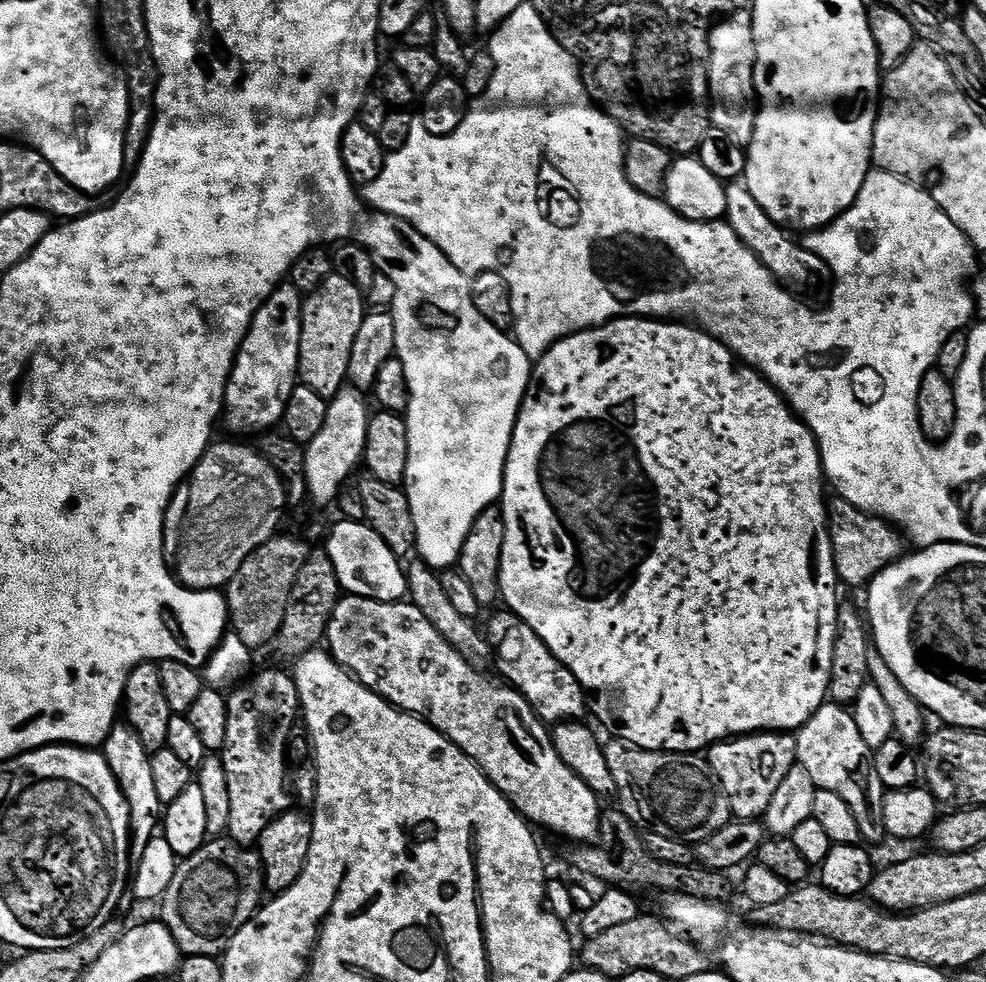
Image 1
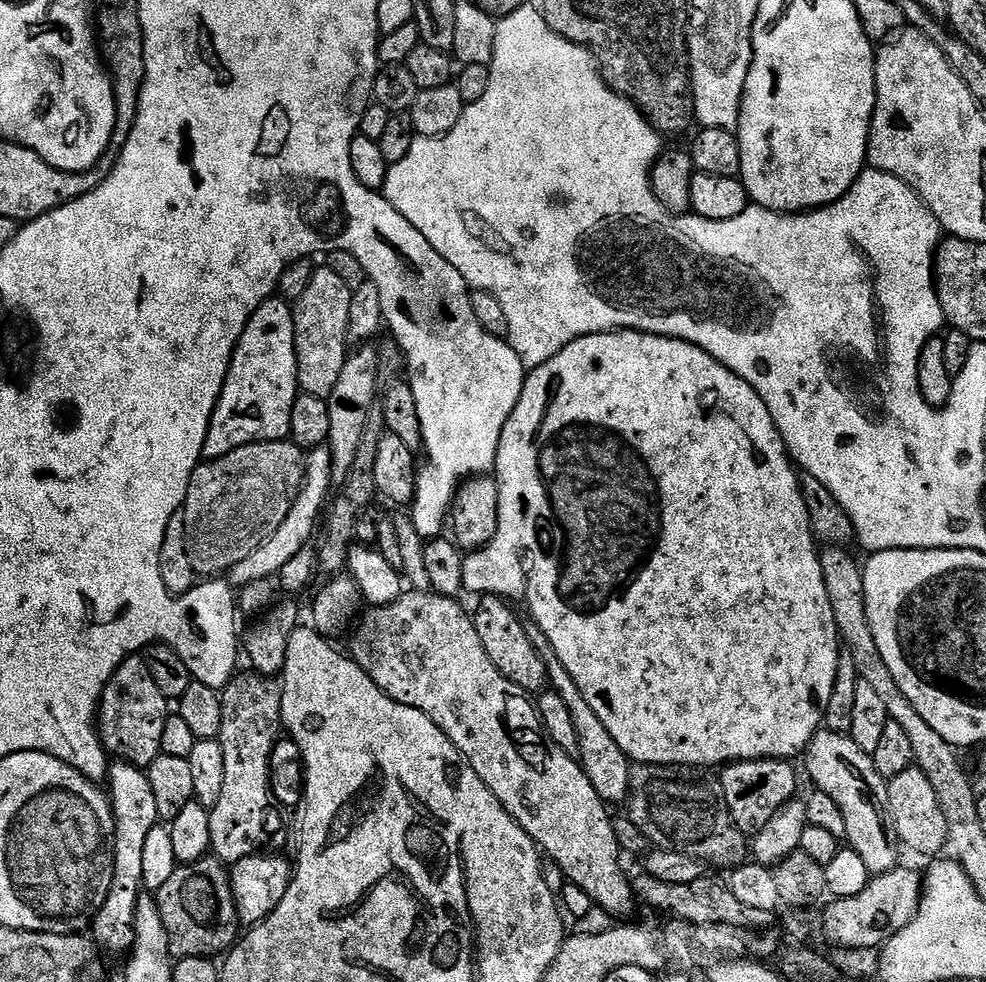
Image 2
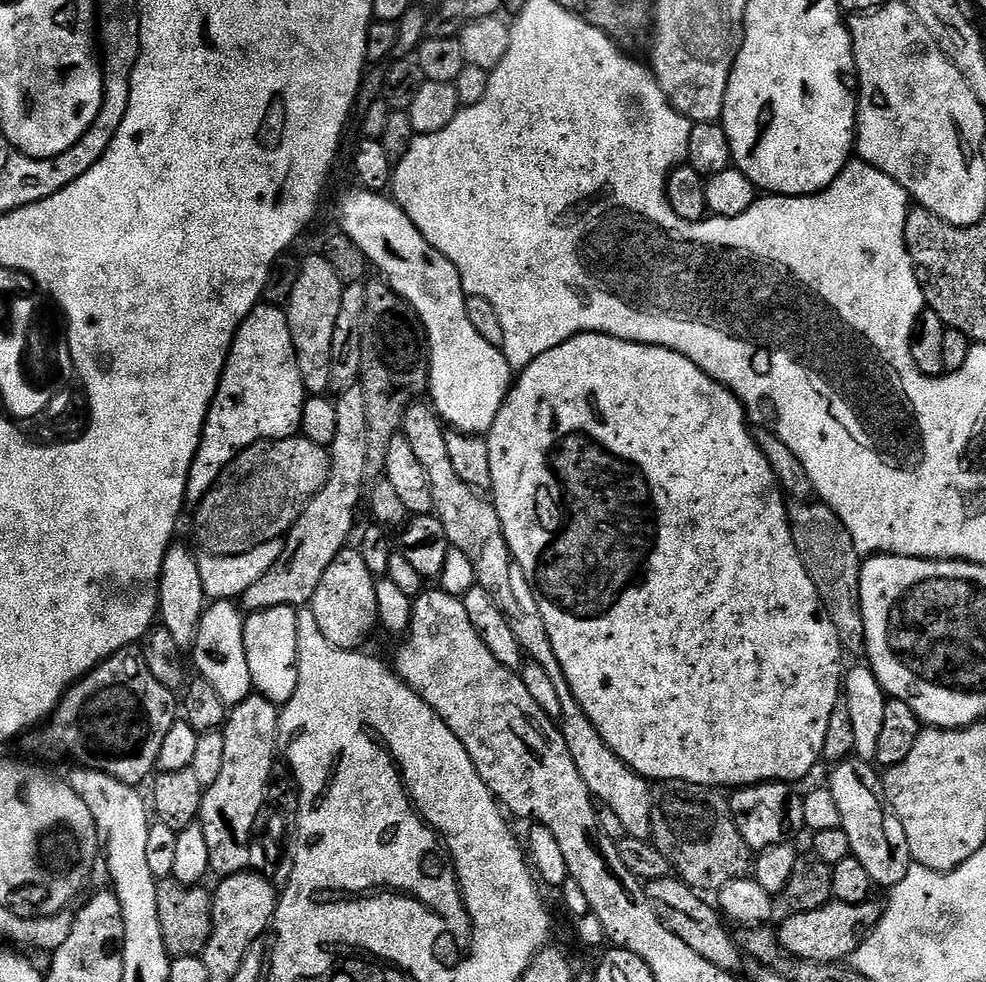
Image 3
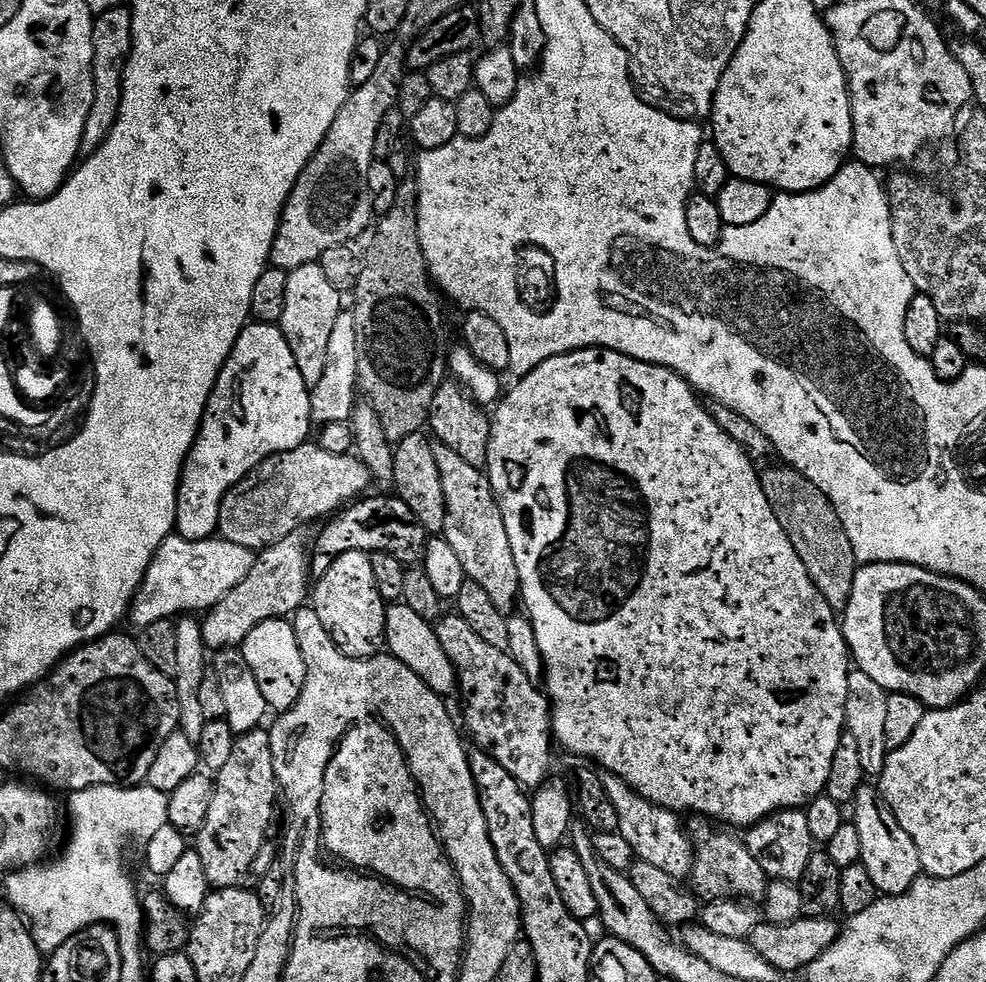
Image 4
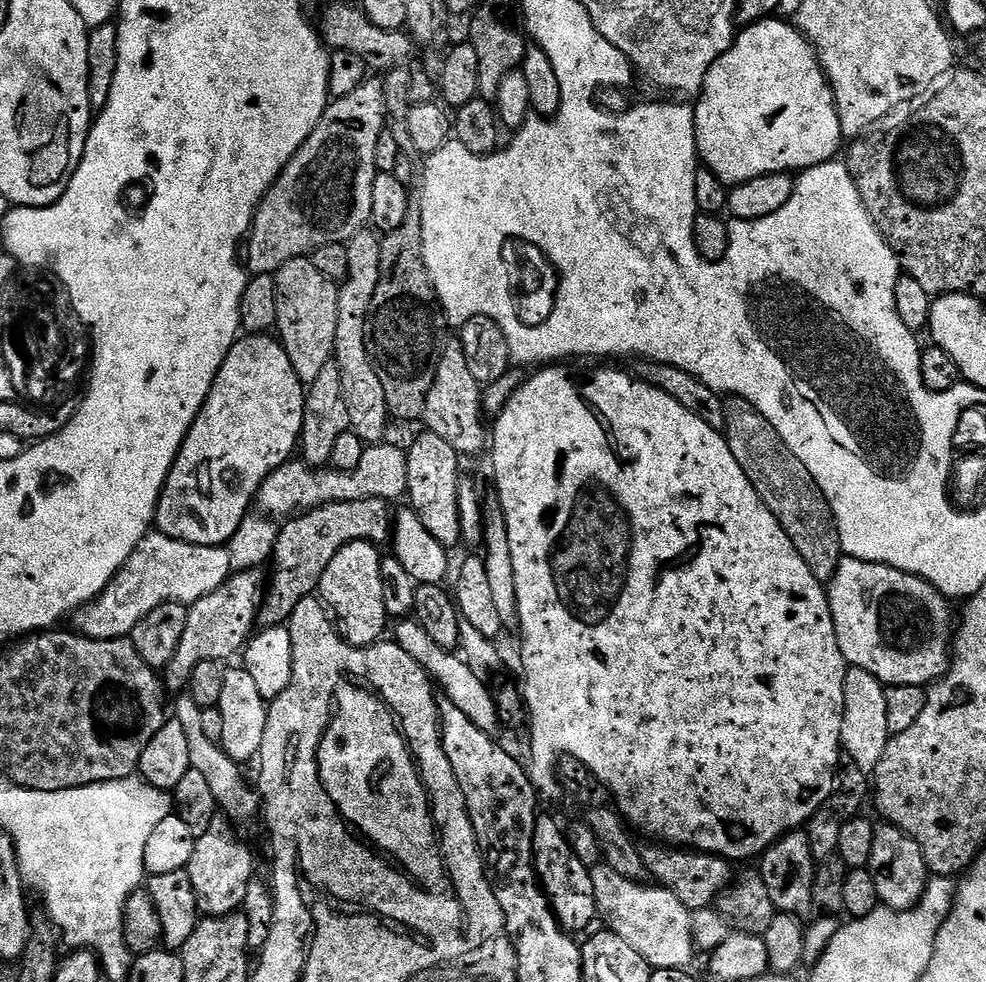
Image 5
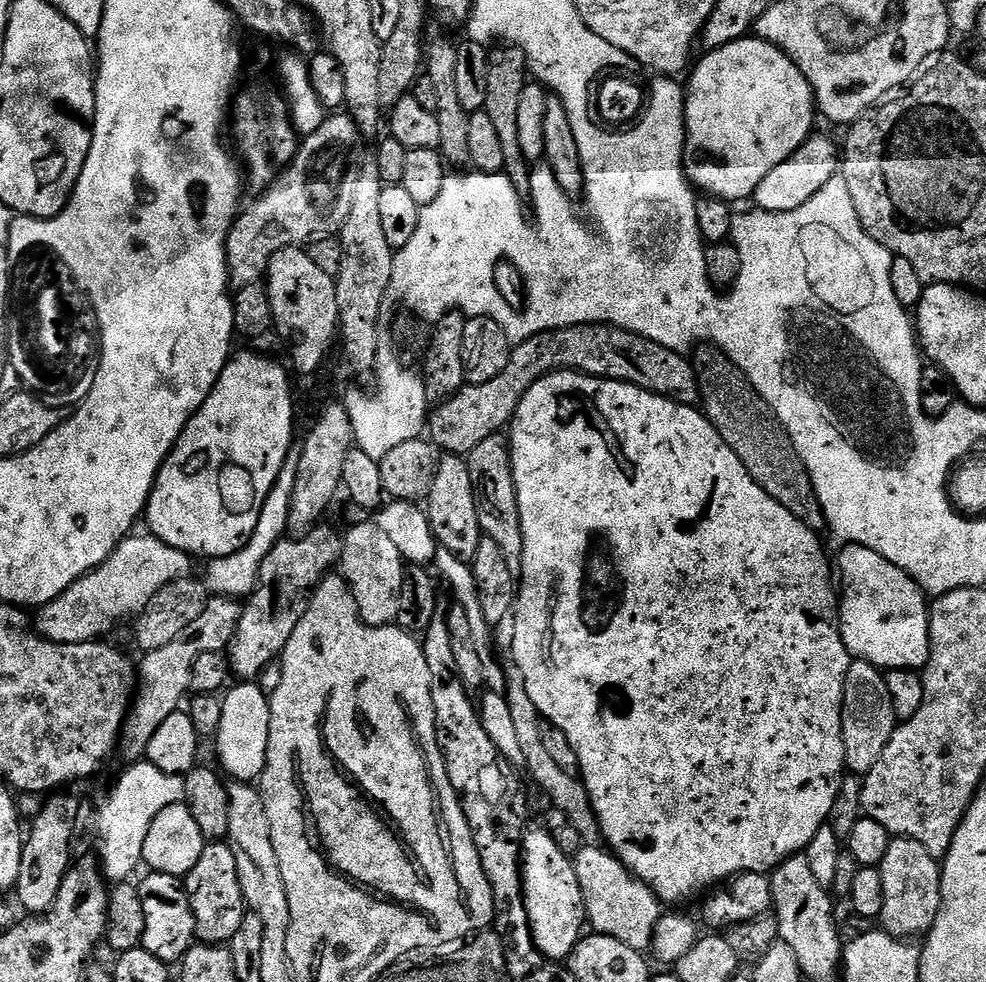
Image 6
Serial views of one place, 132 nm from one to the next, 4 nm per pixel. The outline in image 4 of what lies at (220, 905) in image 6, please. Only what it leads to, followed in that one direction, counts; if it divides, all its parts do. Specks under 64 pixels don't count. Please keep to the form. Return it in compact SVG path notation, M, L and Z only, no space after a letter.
M261 726L241 732L234 742L234 754L214 776L214 791L210 798L210 810L206 814L206 822L195 837L194 850L202 858L202 866L206 866L206 878L213 889L239 888L252 872L260 851L264 848L264 839L268 836L268 827L272 824L275 814L275 804L278 804L278 785L274 770L274 754L272 753L272 733L267 727Z

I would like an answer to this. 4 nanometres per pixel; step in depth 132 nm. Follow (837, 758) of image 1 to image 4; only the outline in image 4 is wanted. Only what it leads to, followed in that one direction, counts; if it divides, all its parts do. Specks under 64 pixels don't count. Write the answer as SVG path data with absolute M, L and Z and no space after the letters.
M879 787L860 788L854 801L855 808L854 823L862 838L860 863L866 866L877 893L897 896L910 890L910 886L922 875L918 846L914 846L914 838L910 838L910 834L906 834L906 830L902 830L898 818L894 818L894 810L890 810Z

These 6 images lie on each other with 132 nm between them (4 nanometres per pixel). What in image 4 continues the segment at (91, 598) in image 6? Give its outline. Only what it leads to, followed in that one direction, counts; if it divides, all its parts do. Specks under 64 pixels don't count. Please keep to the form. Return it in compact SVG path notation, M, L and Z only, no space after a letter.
M178 534L168 536L158 546L146 574L142 578L140 588L136 592L136 597L132 600L130 609L130 620L136 623L137 629L150 626L150 622L159 620L172 620L181 614L204 614L208 609L213 608L242 578L250 574L250 570L256 564L257 553L246 546L234 546L234 542L226 542L219 538L211 540L187 540Z

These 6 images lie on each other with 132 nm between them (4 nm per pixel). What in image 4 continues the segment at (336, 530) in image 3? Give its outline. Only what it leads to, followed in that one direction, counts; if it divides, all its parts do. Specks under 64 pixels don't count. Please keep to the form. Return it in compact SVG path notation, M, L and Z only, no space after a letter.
M304 530L286 534L286 538L274 542L274 546L263 549L257 555L256 564L250 570L250 574L246 578L242 578L242 582L238 582L238 586L234 586L234 590L230 590L230 594L226 594L226 598L222 598L222 602L218 602L213 608L208 609L202 620L205 648L209 650L239 649L259 623L266 622L268 619L291 617L298 609L305 607L310 596L310 569L312 567L308 534Z

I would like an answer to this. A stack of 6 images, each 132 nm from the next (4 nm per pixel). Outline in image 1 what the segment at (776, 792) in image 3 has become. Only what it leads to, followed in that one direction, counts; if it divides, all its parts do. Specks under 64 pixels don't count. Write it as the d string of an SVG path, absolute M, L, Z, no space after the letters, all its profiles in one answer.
M753 732L751 736L738 736L711 745L707 749L706 759L730 802L733 817L738 820L760 820L778 791L782 778L797 767L796 737L786 732Z

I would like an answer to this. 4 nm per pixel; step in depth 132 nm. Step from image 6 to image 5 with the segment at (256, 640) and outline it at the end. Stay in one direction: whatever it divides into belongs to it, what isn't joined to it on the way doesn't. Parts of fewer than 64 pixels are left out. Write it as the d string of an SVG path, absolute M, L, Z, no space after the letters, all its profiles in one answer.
M366 498L354 502L334 502L317 508L309 508L289 519L288 524L279 529L276 544L273 547L270 564L276 567L266 584L258 613L261 629L287 625L294 614L294 606L300 600L313 595L319 589L320 579L330 566L330 558L342 550L344 544L369 540L371 544L384 546L389 543L394 512L389 501L378 498Z

